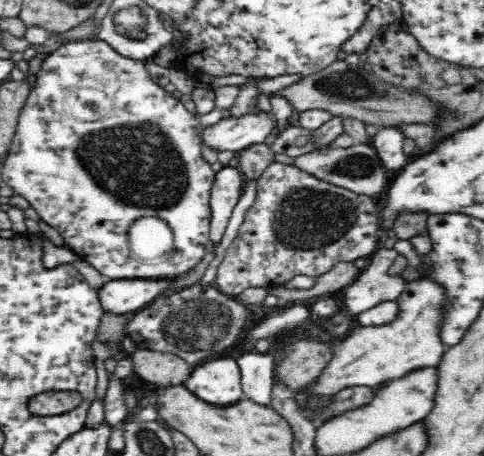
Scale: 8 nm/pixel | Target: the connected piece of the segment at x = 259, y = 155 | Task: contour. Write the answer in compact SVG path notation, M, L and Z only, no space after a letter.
M259 143L247 147L237 153L238 170L242 173L246 183L249 181L259 182L259 177L263 171L275 163L276 153L272 152L264 143Z

